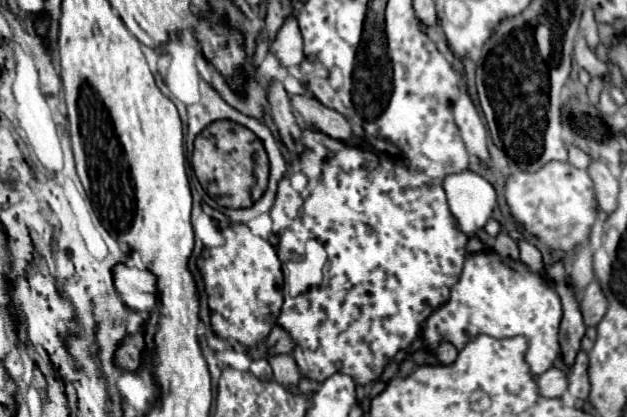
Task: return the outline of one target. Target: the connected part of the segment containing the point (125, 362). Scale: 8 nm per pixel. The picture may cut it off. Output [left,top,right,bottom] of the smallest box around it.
[115,334,145,372]

